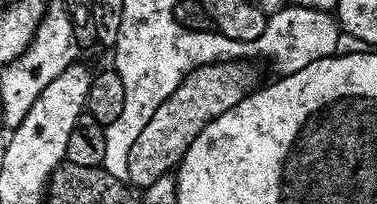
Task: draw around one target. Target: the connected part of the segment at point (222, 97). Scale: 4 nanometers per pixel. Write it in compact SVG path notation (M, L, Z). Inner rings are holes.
M233 60L202 64L190 71L179 82L178 88L174 88L174 92L170 92L170 96L162 104L158 104L158 112L154 112L150 116L150 124L146 124L146 128L142 128L142 133L138 135L138 140L134 140L134 148L130 148L127 181L133 187L139 188L139 186L154 185L163 174L171 175L179 167L190 144L194 144L198 132L202 132L202 128L206 128L206 124L210 124L210 120L222 116L222 112L226 112L234 104L238 104L243 100L245 94L252 93L257 87L256 70L252 66L255 65L248 60Z

